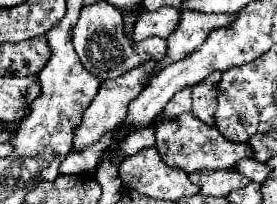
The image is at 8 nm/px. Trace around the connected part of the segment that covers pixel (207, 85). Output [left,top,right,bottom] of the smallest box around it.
[191,71,221,125]

